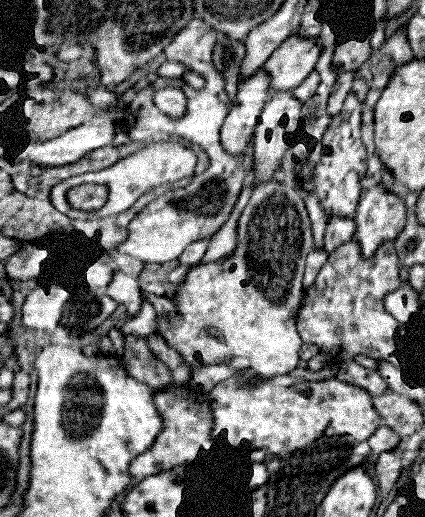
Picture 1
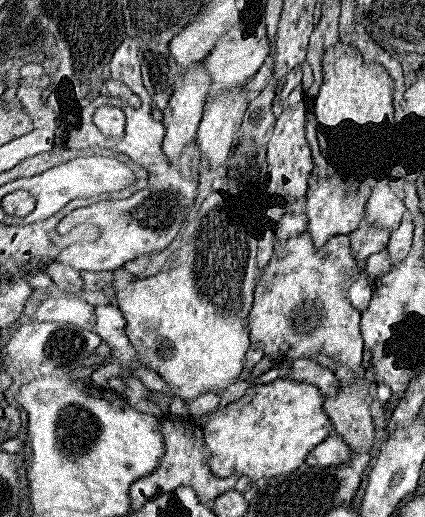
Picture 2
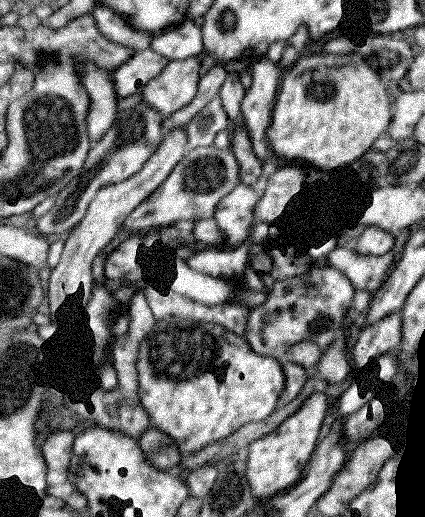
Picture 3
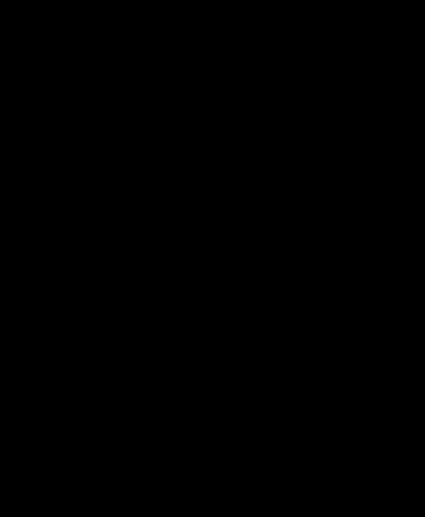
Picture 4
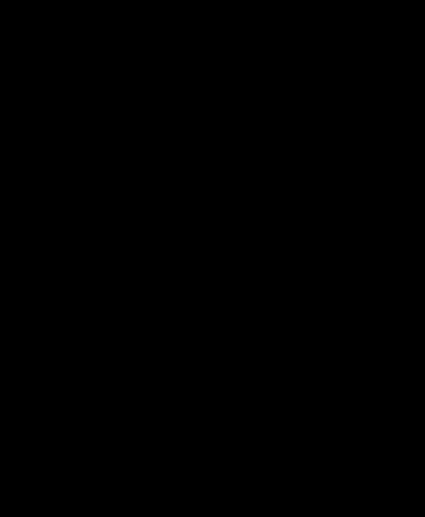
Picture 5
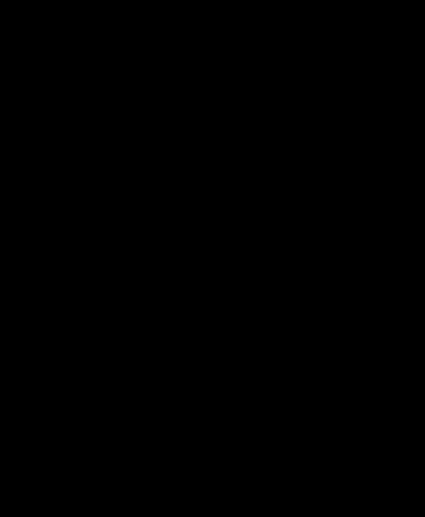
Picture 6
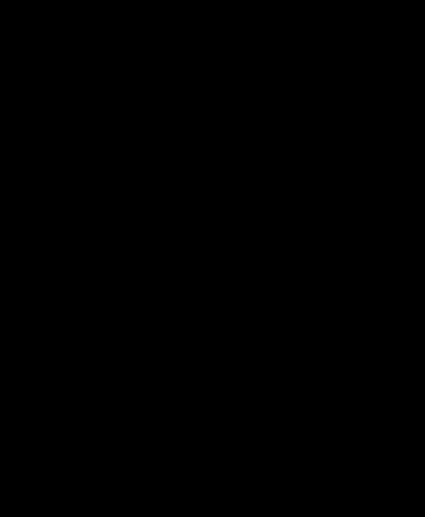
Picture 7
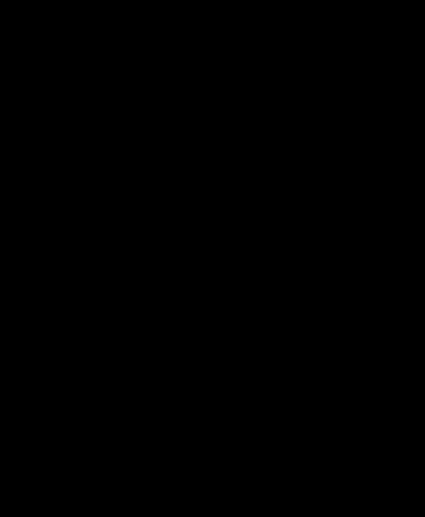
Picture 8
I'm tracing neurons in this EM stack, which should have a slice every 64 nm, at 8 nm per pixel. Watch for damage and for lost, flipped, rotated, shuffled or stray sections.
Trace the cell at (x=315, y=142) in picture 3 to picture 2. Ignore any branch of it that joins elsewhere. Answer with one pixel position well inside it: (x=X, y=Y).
(x=353, y=109)

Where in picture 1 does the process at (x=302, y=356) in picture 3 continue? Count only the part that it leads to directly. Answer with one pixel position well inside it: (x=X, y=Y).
(x=402, y=416)

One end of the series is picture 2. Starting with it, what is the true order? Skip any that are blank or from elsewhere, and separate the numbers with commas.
2, 1, 3

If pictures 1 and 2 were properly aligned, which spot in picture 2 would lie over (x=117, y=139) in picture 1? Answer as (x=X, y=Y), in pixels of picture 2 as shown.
(x=56, y=147)

